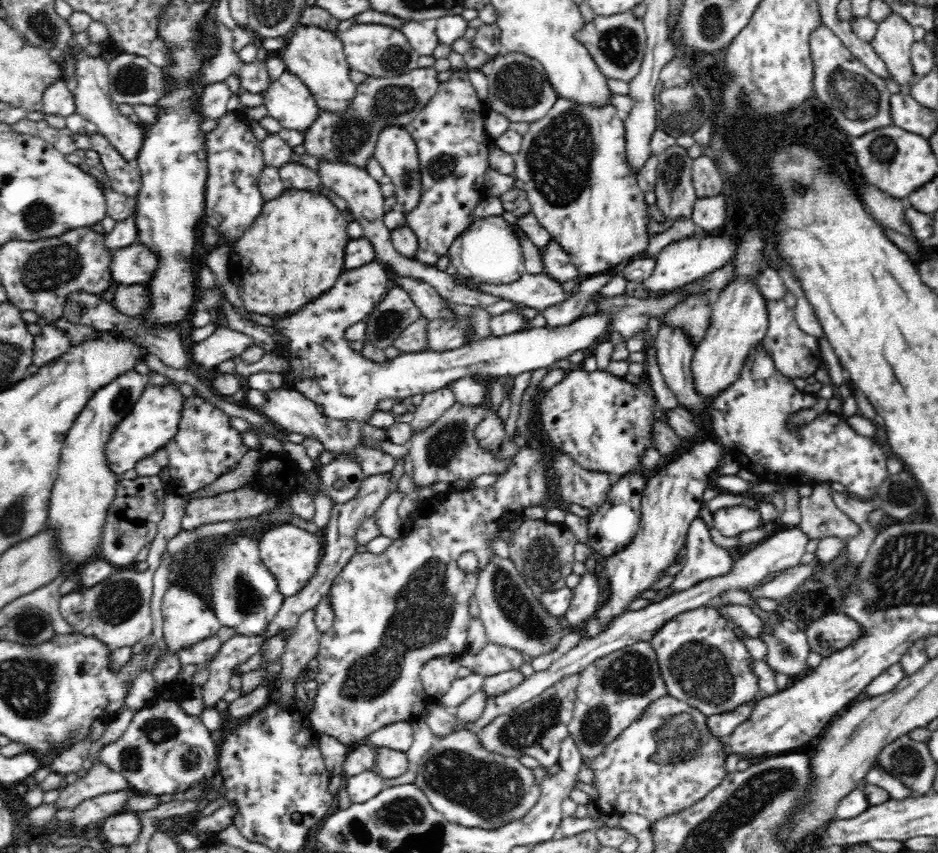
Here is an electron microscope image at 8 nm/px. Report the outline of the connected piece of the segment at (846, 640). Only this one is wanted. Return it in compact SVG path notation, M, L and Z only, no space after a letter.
M830 613L814 620L805 630L812 651L825 657L854 642L860 627L842 613Z

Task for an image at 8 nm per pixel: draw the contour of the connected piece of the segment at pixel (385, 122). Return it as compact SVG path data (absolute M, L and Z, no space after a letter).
M433 67L416 68L412 72L394 78L368 77L356 84L356 94L348 110L334 114L332 110L322 110L316 121L302 132L306 155L320 163L348 163L350 166L367 170L368 163L375 157L375 149L380 139L380 131L386 127L406 128L432 100L438 91L440 81Z

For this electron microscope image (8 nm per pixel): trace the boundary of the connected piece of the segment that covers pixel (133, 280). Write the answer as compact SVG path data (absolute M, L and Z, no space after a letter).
M136 243L113 251L110 264L111 278L124 285L152 282L158 270L158 256L156 251Z

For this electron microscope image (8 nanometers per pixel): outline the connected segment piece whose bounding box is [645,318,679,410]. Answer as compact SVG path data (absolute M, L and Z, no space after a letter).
M654 318L650 320L650 330L648 330L650 337L645 341L645 351L647 354L646 361L649 362L649 366L646 368L646 370L651 389L654 392L656 404L659 408L666 410L674 408L679 404L677 397L663 380L663 376L658 365L656 364L656 357L654 356L654 352L656 352L656 350L653 348L653 336L656 335L660 325L661 321L654 320Z

